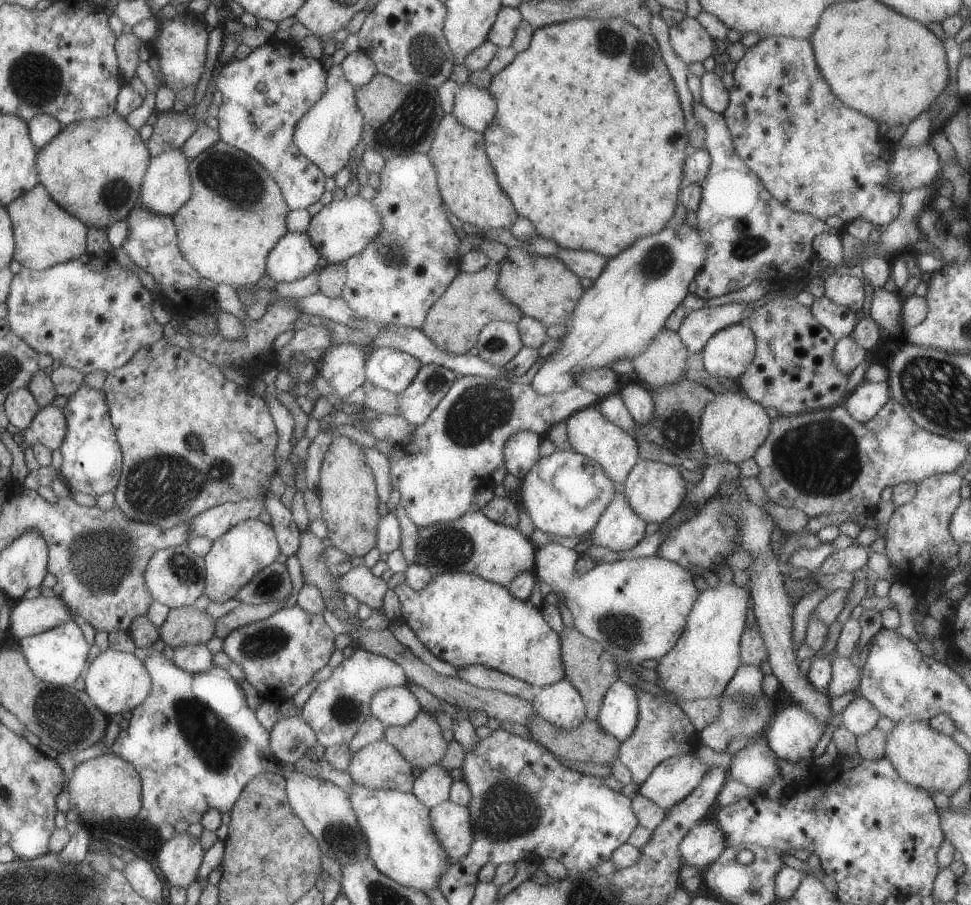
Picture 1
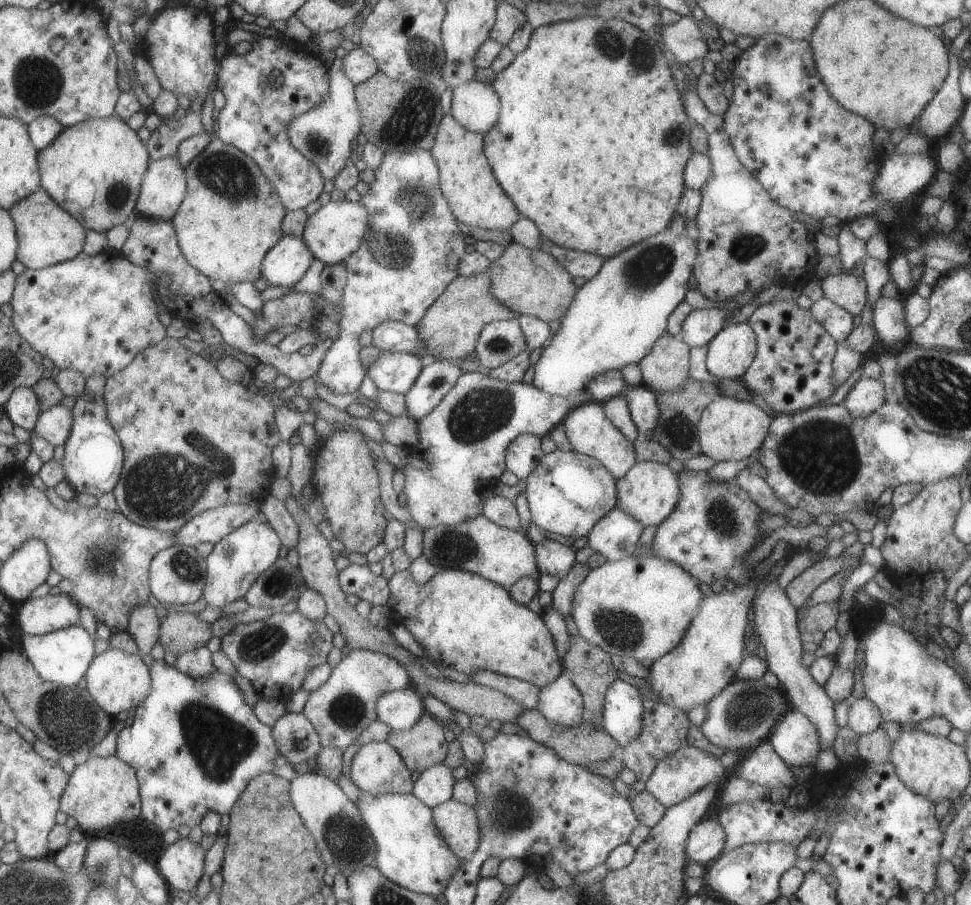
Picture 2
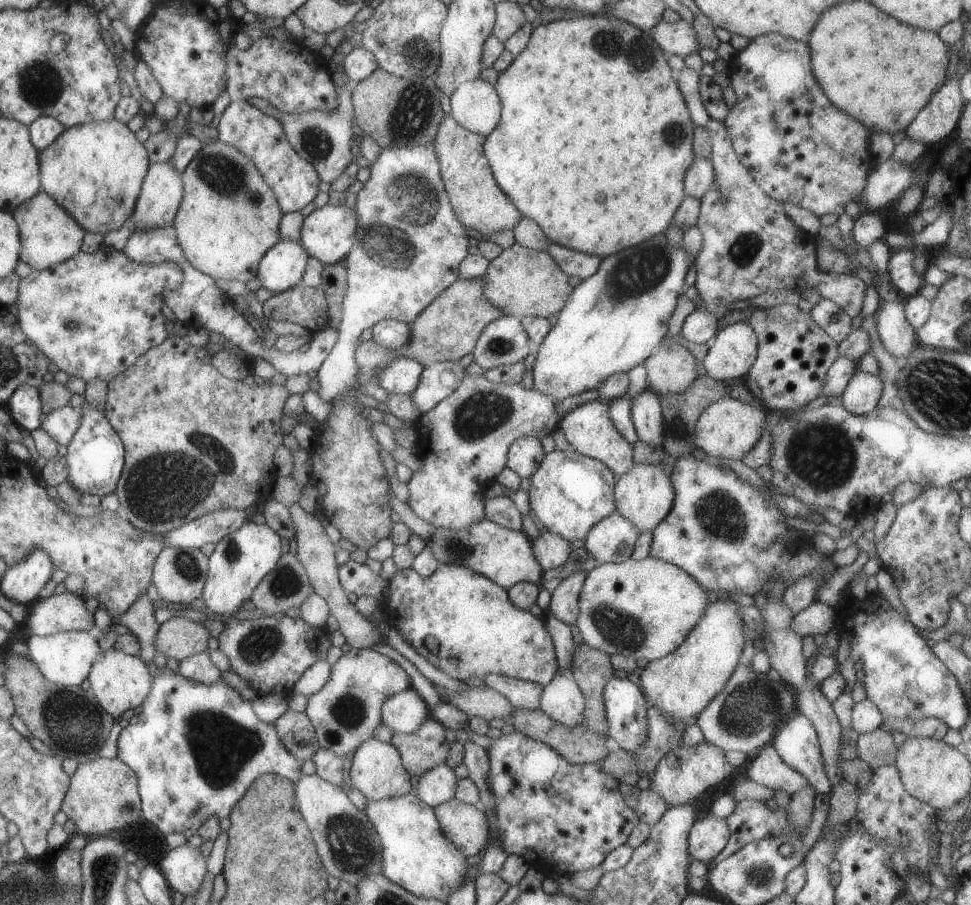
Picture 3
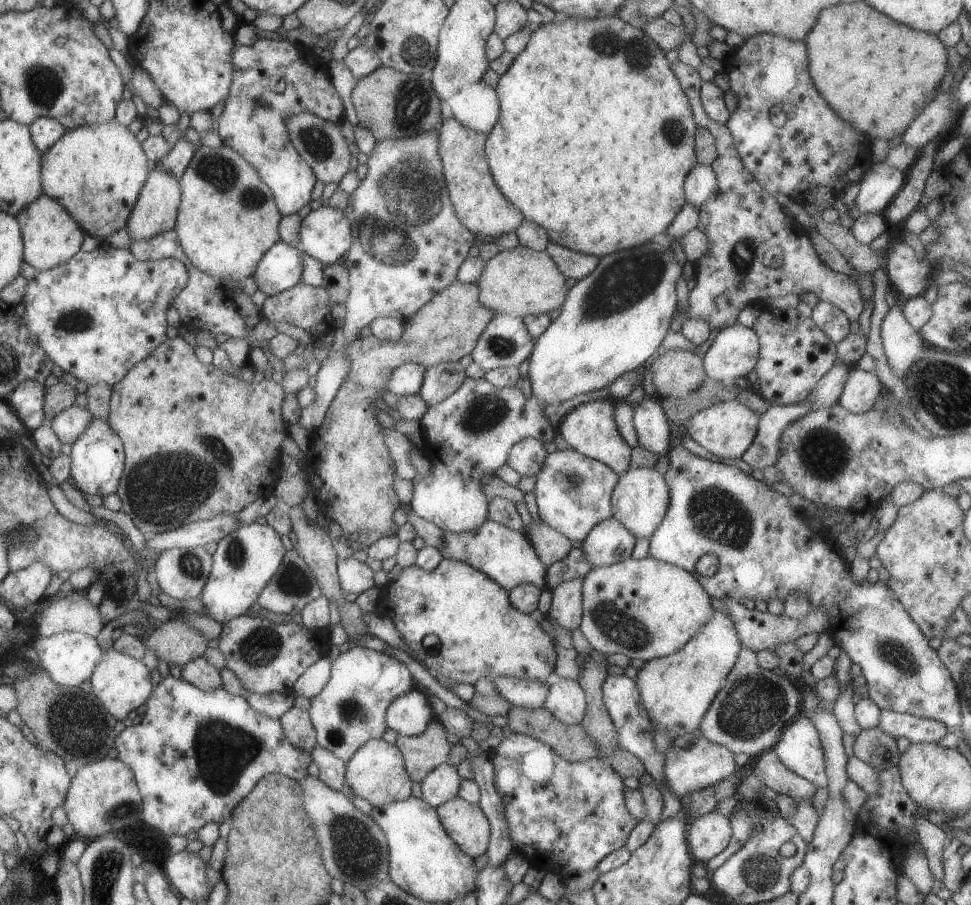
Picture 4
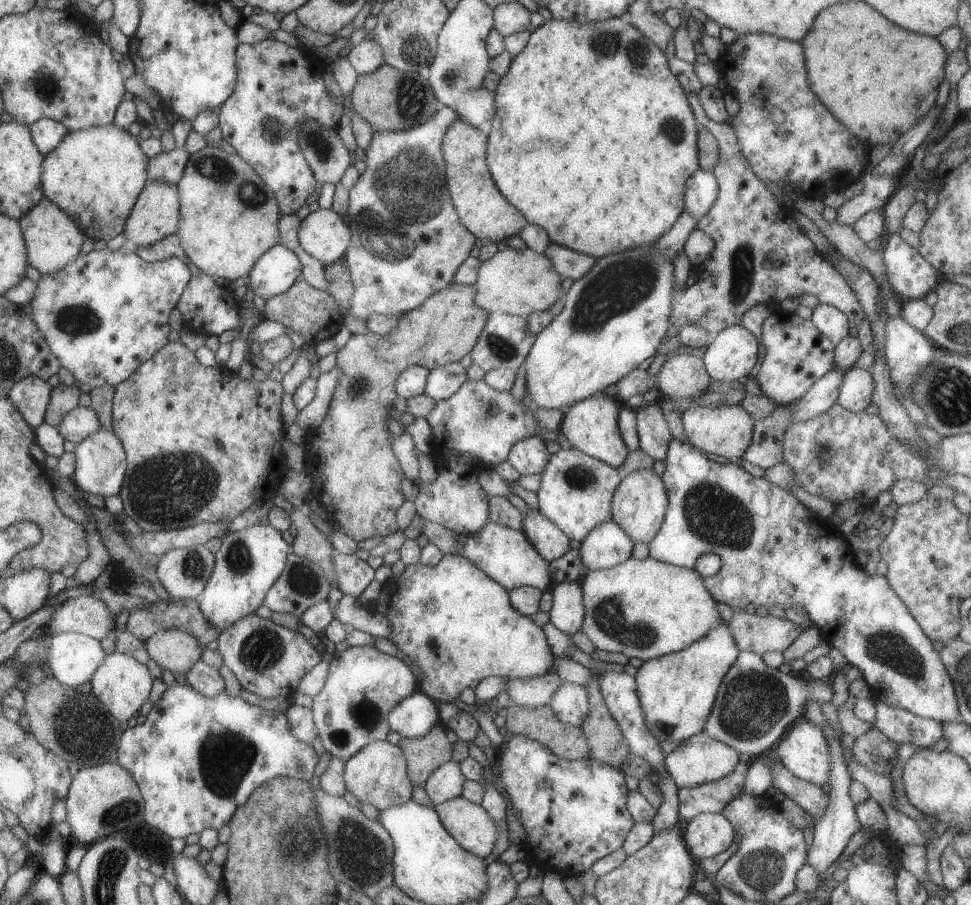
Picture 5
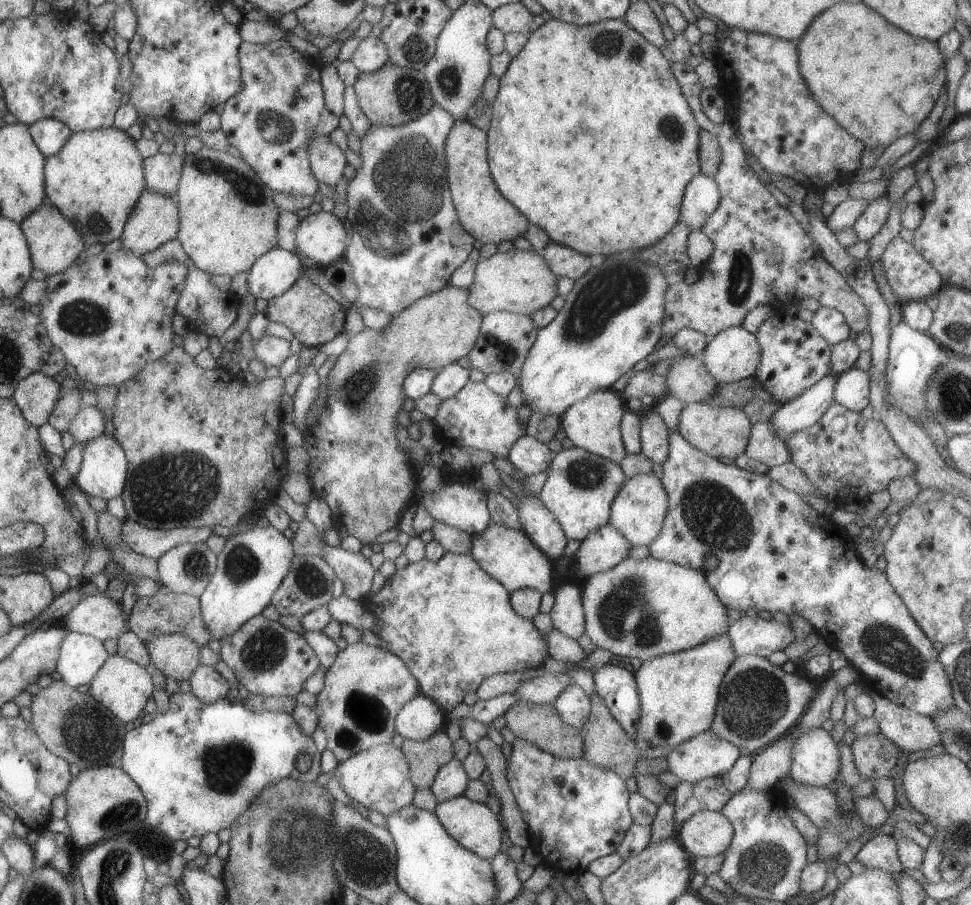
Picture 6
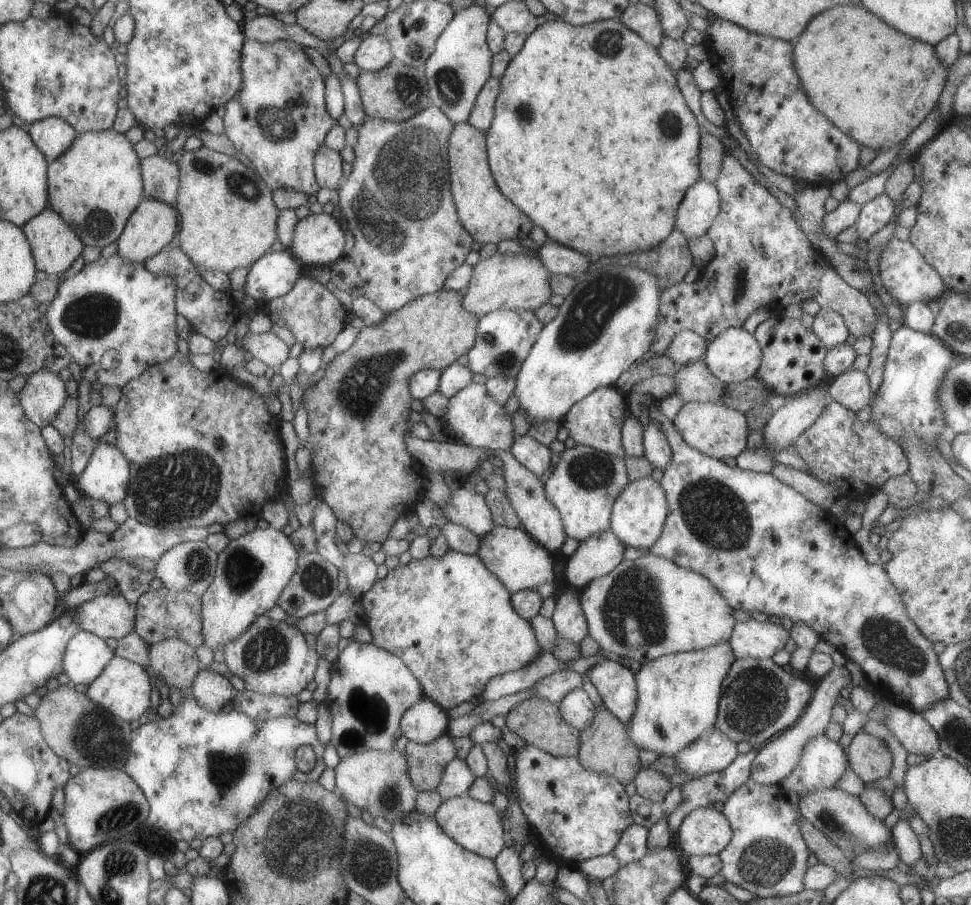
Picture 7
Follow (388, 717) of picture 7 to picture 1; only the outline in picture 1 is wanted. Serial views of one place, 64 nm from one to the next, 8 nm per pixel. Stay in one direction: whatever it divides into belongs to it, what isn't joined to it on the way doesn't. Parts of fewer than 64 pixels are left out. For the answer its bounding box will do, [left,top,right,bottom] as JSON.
[299,648,408,745]

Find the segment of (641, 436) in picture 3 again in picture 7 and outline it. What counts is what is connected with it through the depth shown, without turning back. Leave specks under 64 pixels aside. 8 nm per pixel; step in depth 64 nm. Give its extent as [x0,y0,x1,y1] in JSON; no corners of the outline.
[642,420,672,471]

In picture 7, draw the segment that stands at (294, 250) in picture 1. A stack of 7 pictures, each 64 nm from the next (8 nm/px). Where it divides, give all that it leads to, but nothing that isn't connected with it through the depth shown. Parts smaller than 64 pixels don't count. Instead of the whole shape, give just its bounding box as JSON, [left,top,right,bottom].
[243,248,301,302]

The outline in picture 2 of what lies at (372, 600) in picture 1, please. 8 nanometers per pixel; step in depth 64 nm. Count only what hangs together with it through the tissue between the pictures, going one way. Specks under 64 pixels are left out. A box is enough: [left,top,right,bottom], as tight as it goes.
[338,565,389,606]

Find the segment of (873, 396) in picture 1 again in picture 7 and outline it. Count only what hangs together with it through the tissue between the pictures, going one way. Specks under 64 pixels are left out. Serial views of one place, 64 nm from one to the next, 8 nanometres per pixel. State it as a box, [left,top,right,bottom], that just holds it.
[826,368,873,413]

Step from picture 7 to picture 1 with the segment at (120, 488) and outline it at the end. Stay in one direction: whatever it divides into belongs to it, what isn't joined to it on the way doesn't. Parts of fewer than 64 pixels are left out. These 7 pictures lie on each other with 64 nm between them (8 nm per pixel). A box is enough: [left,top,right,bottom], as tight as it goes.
[59,384,122,496]

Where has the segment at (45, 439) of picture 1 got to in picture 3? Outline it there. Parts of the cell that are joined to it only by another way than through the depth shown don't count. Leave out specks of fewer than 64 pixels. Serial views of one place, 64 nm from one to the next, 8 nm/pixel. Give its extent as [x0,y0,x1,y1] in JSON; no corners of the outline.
[40,404,80,445]

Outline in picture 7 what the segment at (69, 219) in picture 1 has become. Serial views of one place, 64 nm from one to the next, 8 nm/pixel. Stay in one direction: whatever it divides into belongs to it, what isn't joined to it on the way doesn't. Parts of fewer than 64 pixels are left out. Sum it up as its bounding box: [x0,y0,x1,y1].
[21,206,84,276]

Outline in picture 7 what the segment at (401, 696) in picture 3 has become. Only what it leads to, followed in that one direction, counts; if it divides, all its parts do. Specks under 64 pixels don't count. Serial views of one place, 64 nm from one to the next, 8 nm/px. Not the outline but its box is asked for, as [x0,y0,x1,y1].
[400,697,449,745]

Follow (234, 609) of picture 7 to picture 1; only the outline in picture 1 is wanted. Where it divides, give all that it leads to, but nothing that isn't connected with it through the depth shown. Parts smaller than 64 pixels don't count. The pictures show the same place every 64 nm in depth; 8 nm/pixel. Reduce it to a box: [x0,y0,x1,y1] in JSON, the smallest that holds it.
[202,519,279,603]

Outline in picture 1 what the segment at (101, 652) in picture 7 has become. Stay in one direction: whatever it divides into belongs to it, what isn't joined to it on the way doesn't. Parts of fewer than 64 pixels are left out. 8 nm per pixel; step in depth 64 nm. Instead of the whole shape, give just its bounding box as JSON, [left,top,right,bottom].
[18,620,90,687]

